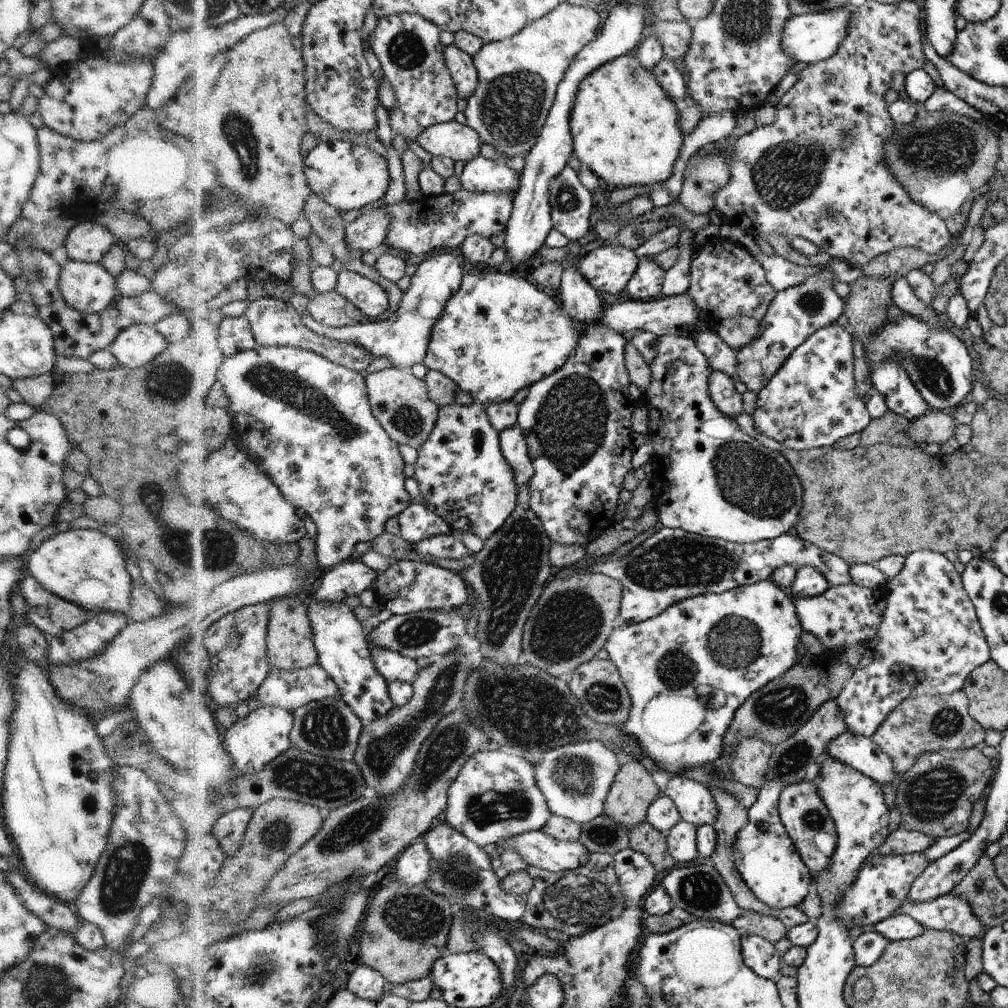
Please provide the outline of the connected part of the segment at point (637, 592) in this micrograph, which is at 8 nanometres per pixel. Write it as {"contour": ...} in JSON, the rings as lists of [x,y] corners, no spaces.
{"contour":[[[663,527],[620,560],[604,558],[580,573],[599,572],[618,579],[622,584],[623,605],[616,624],[635,625],[658,617],[680,601],[770,579],[771,574],[784,565],[793,566],[797,571],[811,566],[825,576],[830,586],[851,582],[851,566],[842,557],[822,550],[794,531],[748,544]]]}

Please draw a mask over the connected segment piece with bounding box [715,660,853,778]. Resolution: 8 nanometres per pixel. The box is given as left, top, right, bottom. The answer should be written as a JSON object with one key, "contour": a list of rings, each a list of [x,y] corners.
{"contour":[[[844,660],[841,662],[842,664],[832,664],[828,668],[822,668],[820,672],[812,666],[803,667],[800,662],[797,662],[782,677],[771,680],[762,689],[752,693],[748,700],[739,706],[739,710],[726,732],[724,758],[719,759],[715,764],[721,777],[731,778],[727,760],[730,755],[733,755],[733,748],[741,738],[764,739],[774,747],[804,726],[818,711],[820,705],[834,701],[847,682],[851,680],[850,676],[853,675],[853,670],[848,668],[848,663]]]}

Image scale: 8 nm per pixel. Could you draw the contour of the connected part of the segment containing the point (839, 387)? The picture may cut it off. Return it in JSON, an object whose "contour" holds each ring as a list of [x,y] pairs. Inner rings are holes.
{"contour":[[[837,324],[811,334],[757,393],[751,427],[793,451],[832,447],[842,436],[866,429],[872,418],[856,392],[852,337]]]}

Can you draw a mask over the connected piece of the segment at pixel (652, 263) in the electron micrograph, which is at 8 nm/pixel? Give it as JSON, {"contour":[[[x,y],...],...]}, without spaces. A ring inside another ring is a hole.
{"contour":[[[643,257],[631,280],[628,281],[627,289],[632,299],[654,300],[662,294],[662,280],[664,280],[664,268],[654,259]]]}

